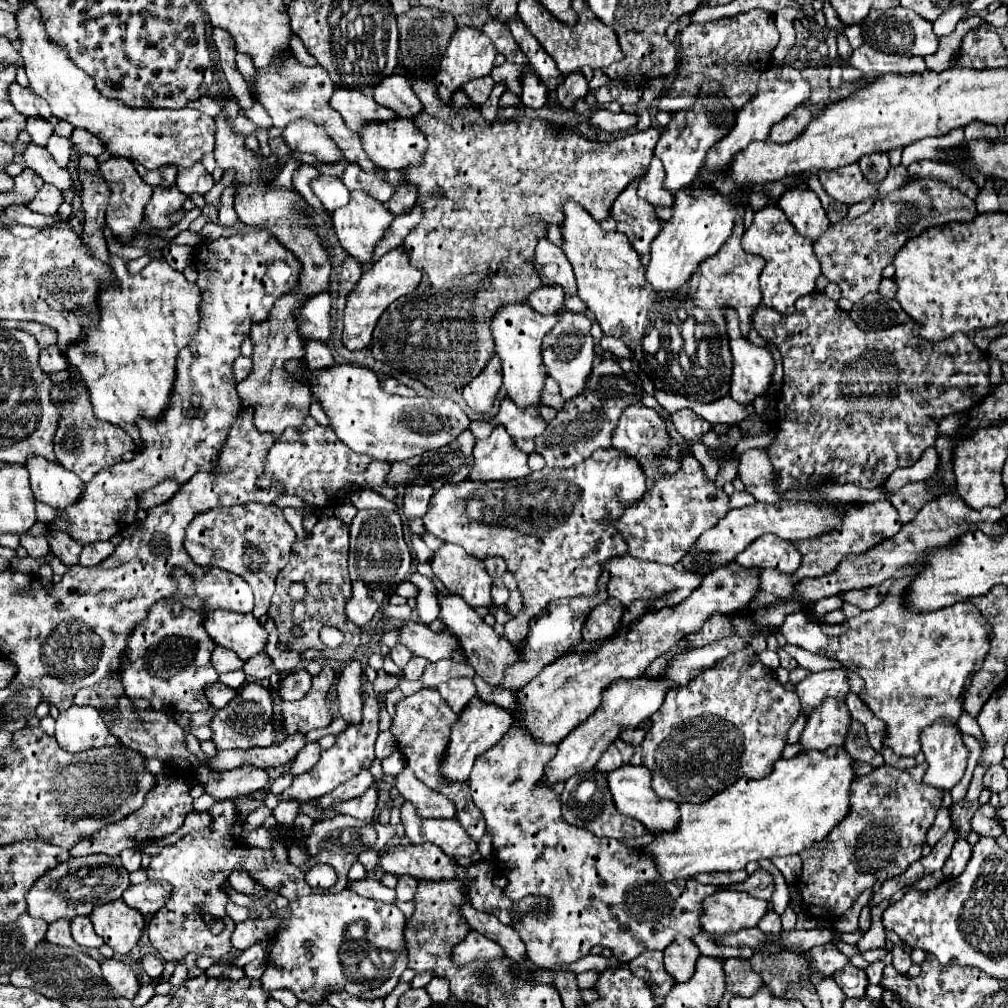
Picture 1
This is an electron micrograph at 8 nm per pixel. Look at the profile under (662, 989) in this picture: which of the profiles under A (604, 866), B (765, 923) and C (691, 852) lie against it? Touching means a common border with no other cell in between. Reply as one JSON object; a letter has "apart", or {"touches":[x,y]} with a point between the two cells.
{"A":{"touches":[644,952]},"B":"apart","C":"apart"}

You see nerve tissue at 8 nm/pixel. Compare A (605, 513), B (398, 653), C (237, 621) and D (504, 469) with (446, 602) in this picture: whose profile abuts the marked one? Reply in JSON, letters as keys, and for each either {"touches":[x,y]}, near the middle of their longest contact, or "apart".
{"A":{"touches":[510,641]},"B":"apart","C":"apart","D":"apart"}

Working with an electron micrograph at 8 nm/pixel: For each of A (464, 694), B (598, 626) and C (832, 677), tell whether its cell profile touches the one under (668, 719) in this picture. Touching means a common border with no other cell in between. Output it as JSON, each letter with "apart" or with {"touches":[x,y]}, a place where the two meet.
{"A":"apart","B":"apart","C":{"touches":[799,701]}}

